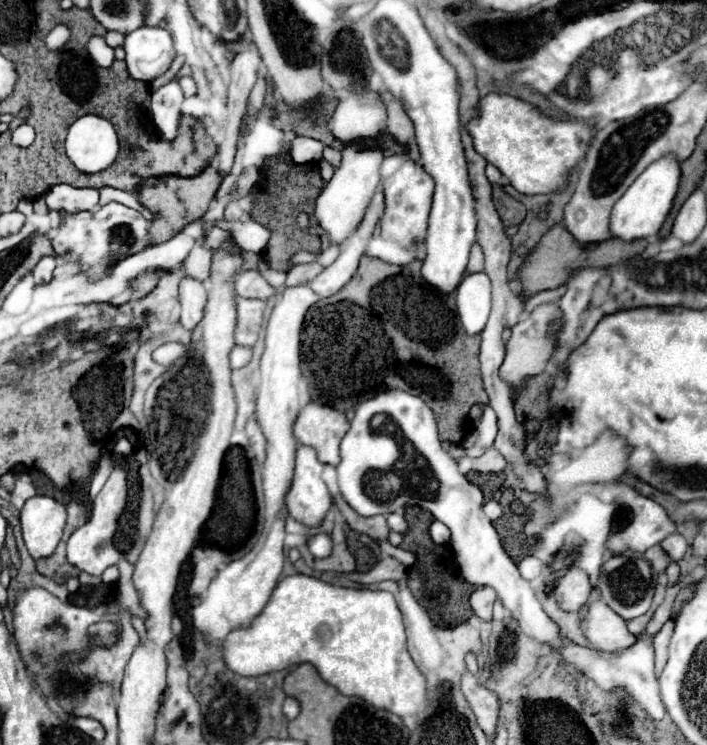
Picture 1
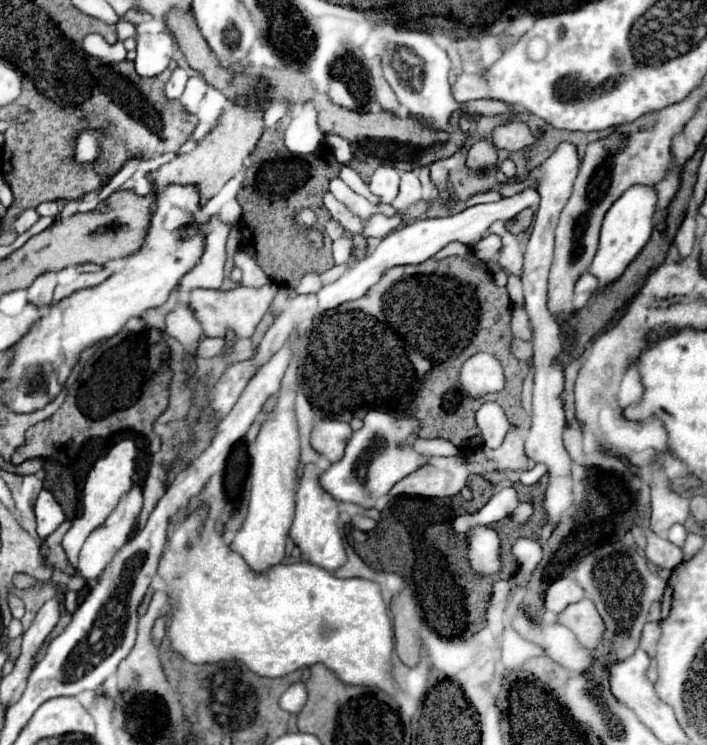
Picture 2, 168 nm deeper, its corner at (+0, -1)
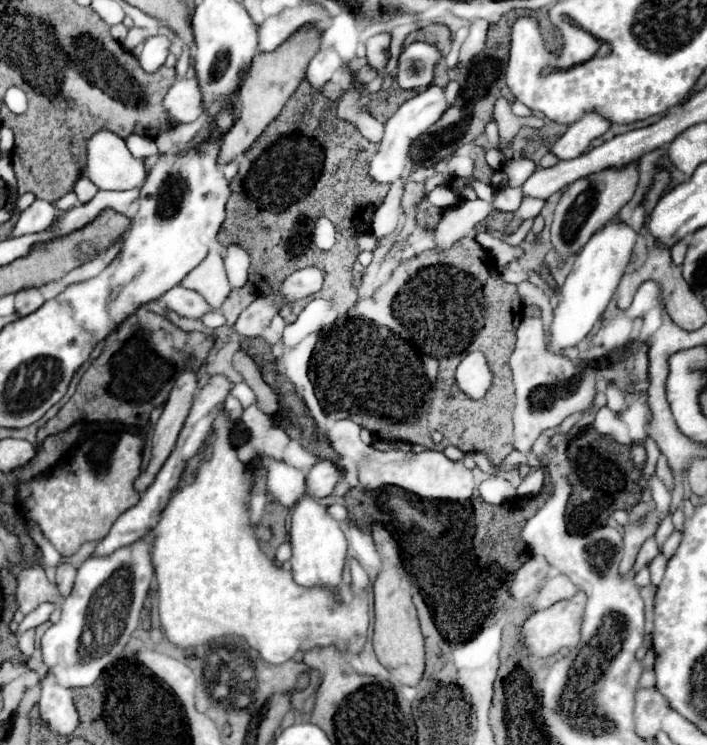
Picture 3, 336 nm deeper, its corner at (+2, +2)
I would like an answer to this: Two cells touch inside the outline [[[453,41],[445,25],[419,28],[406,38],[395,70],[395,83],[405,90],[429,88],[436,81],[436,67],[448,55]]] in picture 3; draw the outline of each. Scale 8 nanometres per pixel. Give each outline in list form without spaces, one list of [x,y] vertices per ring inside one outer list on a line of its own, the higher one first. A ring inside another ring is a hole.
[[[432,24],[423,29],[419,28],[418,30],[415,30],[407,36],[405,43],[409,44],[409,42],[415,41],[432,43],[432,45],[439,48],[443,57],[448,55],[448,52],[453,45],[453,41],[450,39],[449,28],[441,24]]]
[[[423,41],[404,44],[395,70],[395,83],[405,90],[429,88],[436,81],[436,67],[443,61],[439,48]]]

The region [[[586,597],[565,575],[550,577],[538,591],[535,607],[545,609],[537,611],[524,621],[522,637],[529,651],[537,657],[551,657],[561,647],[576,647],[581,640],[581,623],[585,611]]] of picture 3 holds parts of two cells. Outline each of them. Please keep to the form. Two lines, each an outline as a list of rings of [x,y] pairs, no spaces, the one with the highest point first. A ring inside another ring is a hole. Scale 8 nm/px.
[[[565,575],[550,577],[544,582],[541,590],[538,591],[535,607],[537,607],[537,609],[547,609],[553,606],[554,603],[571,599],[577,592],[579,592],[577,585],[572,583]]]
[[[579,590],[571,599],[554,603],[553,606],[545,609],[545,611],[537,611],[537,613],[533,613],[531,617],[528,617],[522,626],[522,637],[529,651],[533,655],[537,655],[537,657],[551,657],[561,647],[576,647],[580,644],[581,623],[585,606],[585,593]]]

